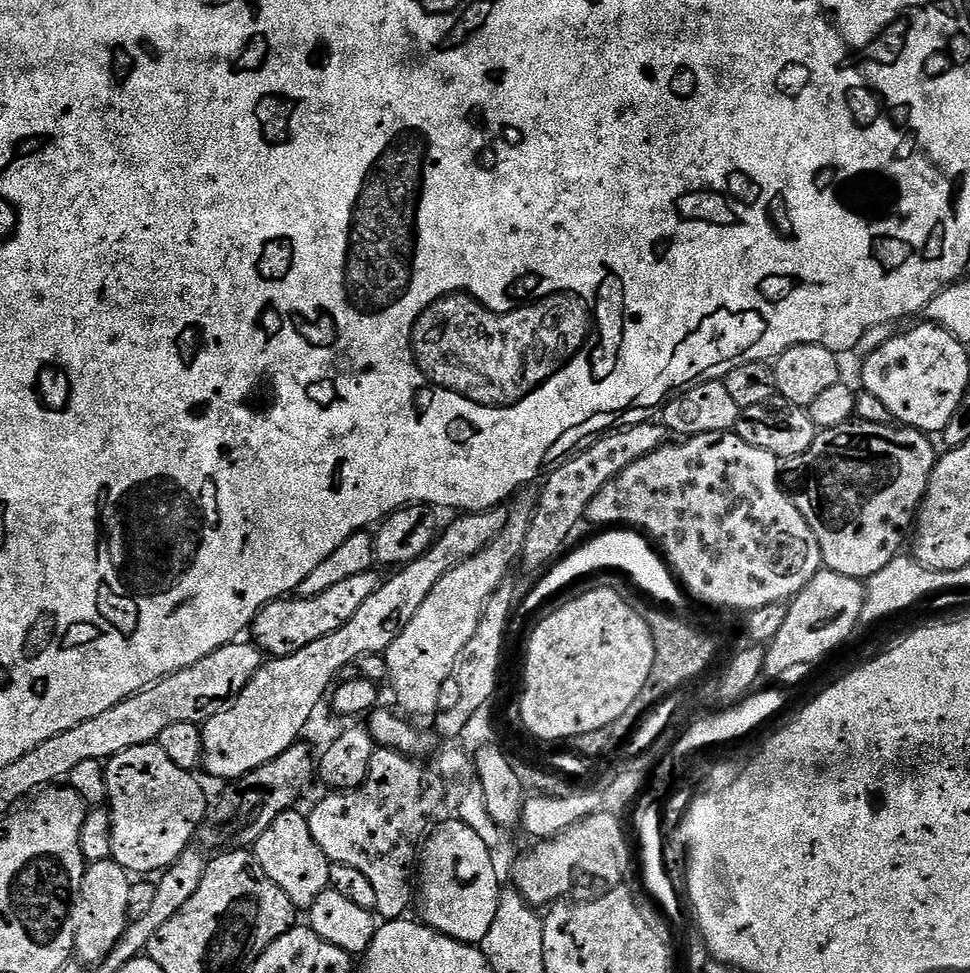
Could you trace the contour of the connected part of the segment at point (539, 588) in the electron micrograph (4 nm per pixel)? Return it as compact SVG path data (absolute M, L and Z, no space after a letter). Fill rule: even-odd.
M604 530L601 532L604 533L594 537L589 544L574 549L568 557L565 555L559 562L553 563L541 575L545 576L529 590L528 597L521 604L519 601L518 614L513 615L508 622L508 630L513 637L520 635L523 637L525 634L531 633L541 620L545 620L550 613L555 612L561 604L565 603L564 588L570 587L575 580L580 580L583 576L590 575L591 572L602 571L603 568L613 568L616 572L625 572L646 595L653 596L657 600L653 600L657 605L667 606L672 610L680 610L676 608L682 607L684 600L686 601L681 585L672 569L662 559L661 553L639 531Z

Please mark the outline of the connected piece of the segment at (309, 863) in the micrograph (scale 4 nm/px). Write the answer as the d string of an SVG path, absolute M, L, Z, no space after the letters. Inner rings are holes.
M293 810L278 814L278 818L270 822L270 830L266 830L262 838L258 838L254 851L262 870L266 870L266 878L282 886L286 898L290 898L297 910L307 910L314 906L314 898L318 898L318 894L329 888L330 861L326 858L322 846L314 842L308 817L303 811L300 813L300 810Z

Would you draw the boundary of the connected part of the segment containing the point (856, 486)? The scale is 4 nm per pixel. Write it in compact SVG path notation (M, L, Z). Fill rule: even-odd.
M853 418L842 426L817 431L814 442L810 442L810 450L806 450L806 454L795 456L781 463L780 483L783 484L784 491L791 495L794 506L798 506L802 518L806 518L810 530L814 530L820 547L820 558L827 571L846 574L850 578L864 582L875 572L882 570L882 566L886 566L895 556L901 555L903 548L900 547L904 544L904 535L907 532L909 535L913 531L916 523L916 513L919 512L920 504L924 501L924 495L930 482L930 474L934 470L938 459L938 451L936 452L935 446L932 445L932 440L933 437L929 433L919 432L917 428L905 428L897 426L895 423L875 424L874 422Z

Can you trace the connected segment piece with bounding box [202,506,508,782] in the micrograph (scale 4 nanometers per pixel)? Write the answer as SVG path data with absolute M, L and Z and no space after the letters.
M487 508L485 512L469 512L457 515L457 520L448 529L441 531L437 535L435 542L414 562L397 567L392 577L385 579L366 602L362 602L362 607L354 613L354 618L342 626L342 630L334 630L334 634L326 634L326 638L318 638L318 642L310 642L310 646L305 646L303 650L298 650L298 654L289 656L278 656L261 663L260 669L250 678L250 682L240 691L240 695L224 708L214 718L204 721L202 725L202 750L204 759L202 761L203 771L208 771L210 775L217 776L220 780L235 782L241 776L250 774L258 770L266 762L278 758L287 750L290 745L297 743L304 732L304 727L312 720L312 715L316 712L316 707L320 704L320 699L329 695L333 687L336 675L343 668L350 664L355 665L362 656L375 656L383 654L387 648L406 630L406 622L418 614L418 609L422 607L422 602L426 602L426 594L438 586L438 582L451 568L457 568L466 558L476 556L506 526L508 508Z

